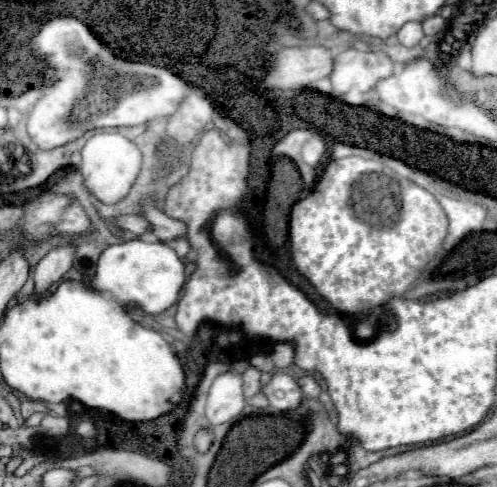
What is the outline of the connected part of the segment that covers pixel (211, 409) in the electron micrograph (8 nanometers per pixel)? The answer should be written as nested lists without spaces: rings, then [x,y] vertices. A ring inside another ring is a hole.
[[[225,372],[215,378],[209,398],[205,416],[209,424],[225,424],[235,422],[243,412],[247,398],[243,394],[243,376],[237,372]]]

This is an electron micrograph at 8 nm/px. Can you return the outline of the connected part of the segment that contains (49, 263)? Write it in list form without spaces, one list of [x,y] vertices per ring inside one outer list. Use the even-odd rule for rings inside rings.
[[[61,246],[51,250],[35,268],[35,292],[33,298],[43,298],[53,282],[59,282],[61,276],[71,268],[73,246]]]

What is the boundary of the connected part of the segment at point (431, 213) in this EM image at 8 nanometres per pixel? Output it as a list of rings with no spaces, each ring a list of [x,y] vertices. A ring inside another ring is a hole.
[[[359,156],[331,160],[313,192],[295,204],[289,222],[291,254],[297,270],[309,278],[335,310],[349,316],[369,314],[373,308],[387,304],[395,296],[403,296],[403,292],[415,286],[417,274],[431,260],[431,254],[437,254],[443,246],[449,224],[433,194],[397,174],[381,174],[369,162]]]

